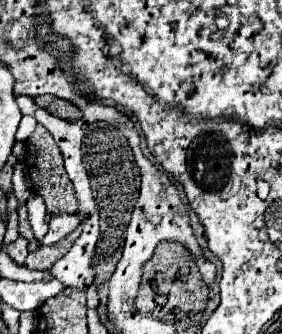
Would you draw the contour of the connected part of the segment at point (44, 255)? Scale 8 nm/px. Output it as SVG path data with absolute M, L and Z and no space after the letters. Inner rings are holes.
M78 226L74 232L70 232L64 240L60 240L58 244L52 244L52 246L40 246L38 250L30 252L28 258L26 258L26 268L32 268L32 270L48 270L52 268L52 264L56 260L60 260L74 244L74 240L80 236L82 232L82 226Z

